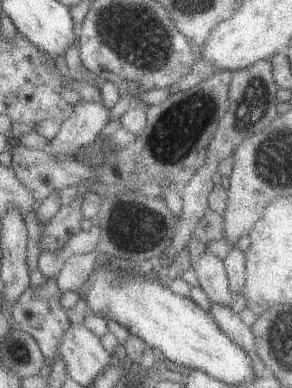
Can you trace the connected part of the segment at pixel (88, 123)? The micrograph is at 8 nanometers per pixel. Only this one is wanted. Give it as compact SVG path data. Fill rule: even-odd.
M78 100L70 116L60 124L58 132L50 140L52 154L57 158L70 158L84 146L91 144L109 122L109 110L102 102Z

